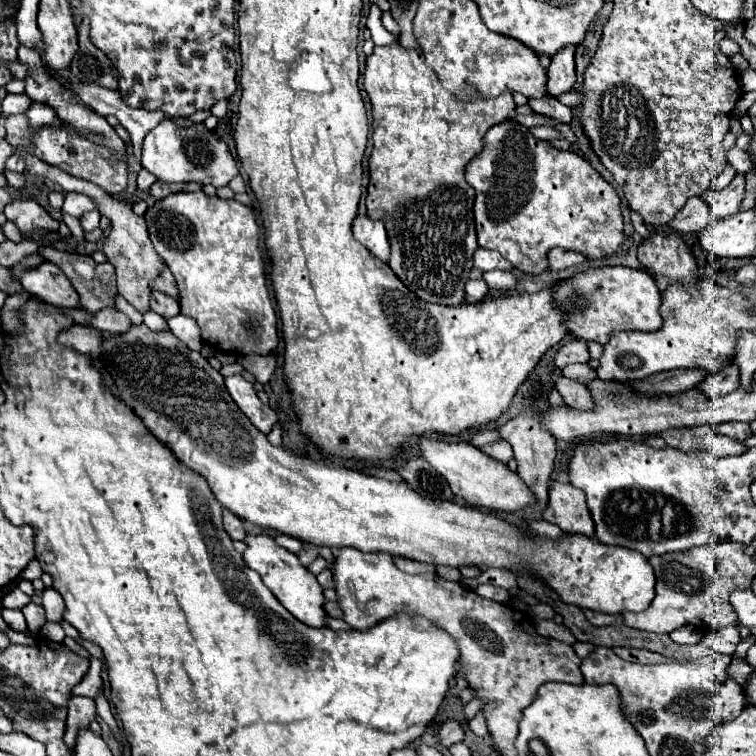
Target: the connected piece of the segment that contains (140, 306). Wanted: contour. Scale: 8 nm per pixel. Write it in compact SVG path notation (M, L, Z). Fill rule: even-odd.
M16 152L24 164L26 164L26 174L30 176L36 176L36 178L42 178L42 180L52 180L56 182L66 194L68 192L78 192L78 194L86 194L88 198L92 198L96 204L98 204L98 210L102 216L106 216L110 222L112 222L112 230L104 242L104 254L108 258L110 264L116 266L116 282L118 282L118 292L140 312L148 310L148 298L150 298L150 282L162 272L164 268L164 262L162 258L158 258L152 242L150 242L150 236L148 236L148 228L146 228L146 222L142 216L134 214L132 210L132 204L128 202L122 202L122 200L116 200L112 198L110 194L106 194L100 186L88 182L88 180L82 180L82 178L76 178L72 174L66 174L64 170L60 170L58 166L52 166L52 164L46 164L42 162L40 158L34 158L32 154L26 154L26 152Z

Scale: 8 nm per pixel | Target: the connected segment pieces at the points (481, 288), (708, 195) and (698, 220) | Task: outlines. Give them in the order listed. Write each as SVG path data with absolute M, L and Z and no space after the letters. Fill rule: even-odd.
M484 280L468 282L468 284L466 284L466 296L474 298L476 302L478 302L478 300L482 300L486 294L488 294L488 286L486 286L486 282L484 282Z
M736 174L734 180L724 188L724 190L706 190L702 192L702 198L710 206L710 214L714 218L726 218L738 212L740 202L744 198L744 186L746 186L746 176Z
M688 198L686 204L678 210L678 214L668 222L668 228L678 234L702 232L710 224L706 202L702 198Z

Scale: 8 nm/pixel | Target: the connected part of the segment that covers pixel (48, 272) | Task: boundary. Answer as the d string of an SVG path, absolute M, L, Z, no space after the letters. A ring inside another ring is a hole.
M42 262L36 268L24 270L20 276L22 286L40 300L54 306L80 306L78 294L68 282L66 274L52 262Z

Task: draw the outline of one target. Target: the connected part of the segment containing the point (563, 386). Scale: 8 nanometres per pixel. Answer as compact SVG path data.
M560 376L554 382L554 388L560 392L560 396L564 398L564 402L568 406L576 406L578 410L582 410L582 408L586 410L586 406L590 406L590 392L580 382L566 378L566 376Z

